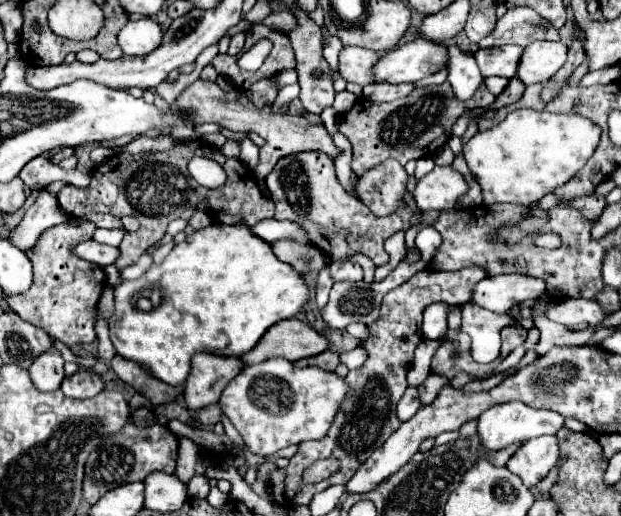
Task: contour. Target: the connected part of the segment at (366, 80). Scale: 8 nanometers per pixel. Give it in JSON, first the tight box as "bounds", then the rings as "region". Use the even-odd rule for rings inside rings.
{"bounds":[337,47,379,85],"region":[[[343,47],[339,53],[339,69],[337,75],[345,81],[357,83],[357,85],[369,85],[373,81],[373,65],[379,59],[379,55],[371,49],[359,49],[359,47]]]}

